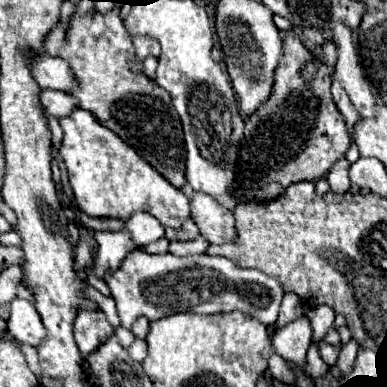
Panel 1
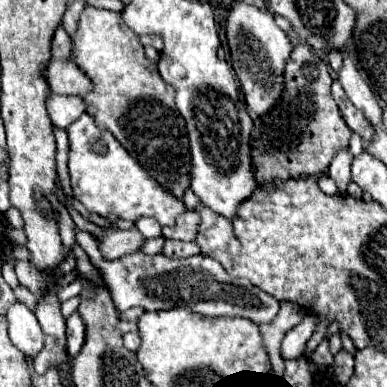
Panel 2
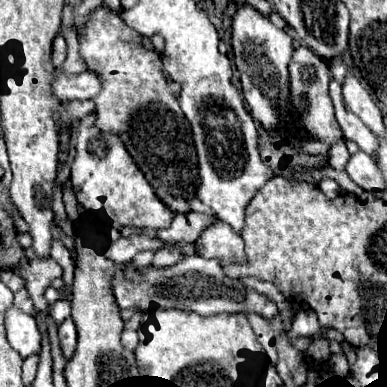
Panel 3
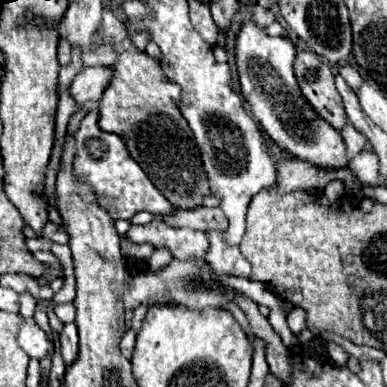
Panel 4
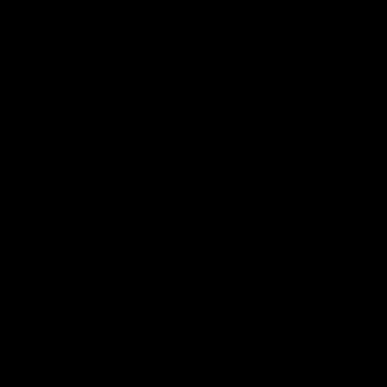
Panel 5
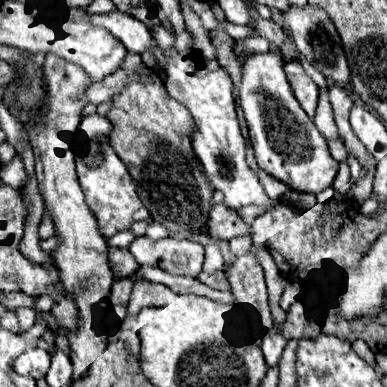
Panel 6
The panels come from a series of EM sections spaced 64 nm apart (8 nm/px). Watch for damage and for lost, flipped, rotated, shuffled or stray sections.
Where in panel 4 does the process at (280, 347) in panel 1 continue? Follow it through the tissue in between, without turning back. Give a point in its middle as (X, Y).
(297, 319)

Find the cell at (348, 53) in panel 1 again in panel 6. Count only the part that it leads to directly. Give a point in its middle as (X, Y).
(365, 124)

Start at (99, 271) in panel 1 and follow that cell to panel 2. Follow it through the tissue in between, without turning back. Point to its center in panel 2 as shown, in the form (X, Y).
(114, 244)

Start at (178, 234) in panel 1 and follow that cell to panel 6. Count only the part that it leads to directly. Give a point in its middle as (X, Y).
(224, 224)

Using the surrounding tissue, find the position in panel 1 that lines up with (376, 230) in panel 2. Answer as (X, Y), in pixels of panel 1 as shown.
(374, 224)

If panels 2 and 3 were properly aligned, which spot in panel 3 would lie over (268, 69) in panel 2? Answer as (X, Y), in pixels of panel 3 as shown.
(268, 68)

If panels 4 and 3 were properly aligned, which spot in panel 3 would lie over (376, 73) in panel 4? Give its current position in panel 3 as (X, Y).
(369, 76)

